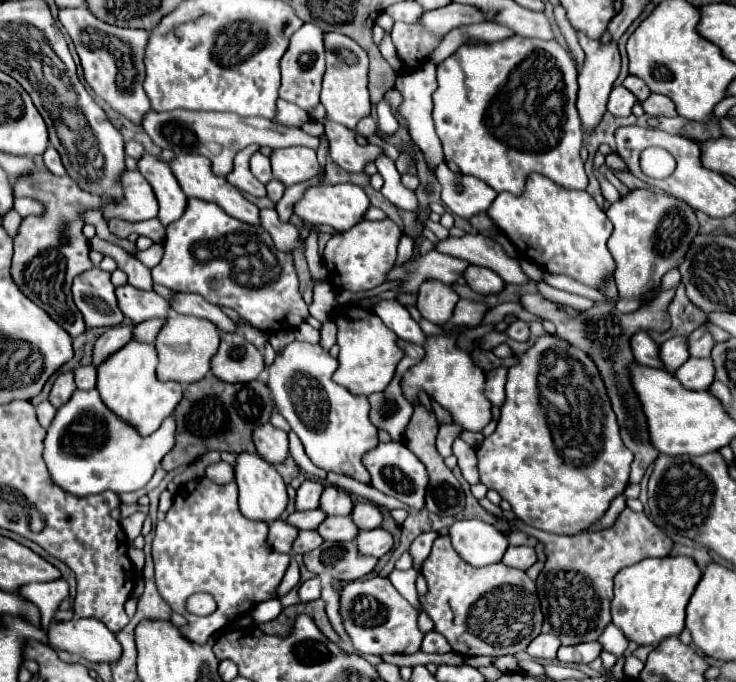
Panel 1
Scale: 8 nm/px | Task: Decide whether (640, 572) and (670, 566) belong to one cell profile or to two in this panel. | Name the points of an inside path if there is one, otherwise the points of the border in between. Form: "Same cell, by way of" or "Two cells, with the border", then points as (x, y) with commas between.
Same cell, by way of (657, 577)

